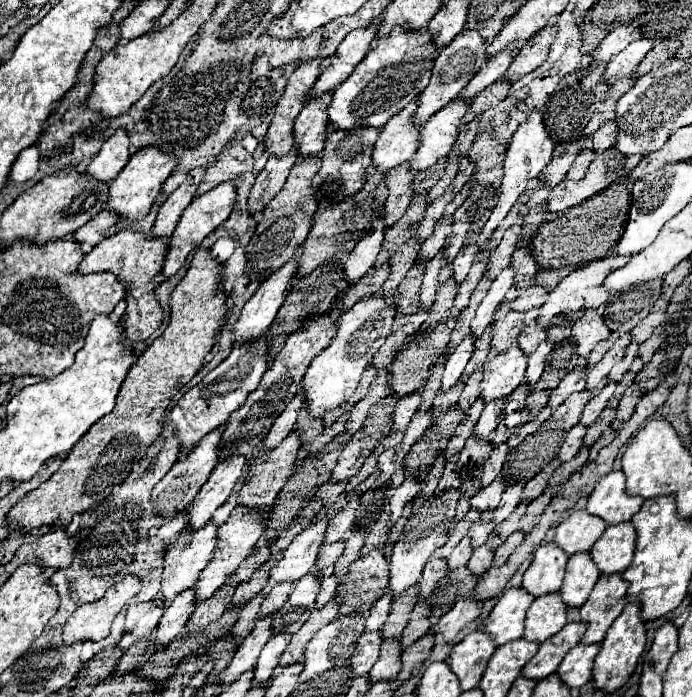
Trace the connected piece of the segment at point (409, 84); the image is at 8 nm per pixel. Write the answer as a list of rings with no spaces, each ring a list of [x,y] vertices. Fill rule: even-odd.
[[[394,28],[388,38],[378,40],[370,48],[366,58],[354,68],[352,76],[332,92],[332,102],[328,104],[328,124],[342,130],[360,126],[382,128],[426,88],[436,56],[438,50],[430,44],[430,36],[424,30],[410,32]]]

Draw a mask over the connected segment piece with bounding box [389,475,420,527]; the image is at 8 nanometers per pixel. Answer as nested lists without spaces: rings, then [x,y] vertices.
[[[407,476],[404,482],[396,488],[396,492],[389,500],[390,505],[390,520],[389,527],[392,527],[394,523],[402,515],[403,509],[416,494],[420,491],[420,480],[414,476]]]

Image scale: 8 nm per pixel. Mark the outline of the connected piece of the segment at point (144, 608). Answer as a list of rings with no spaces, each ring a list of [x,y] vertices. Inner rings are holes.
[[[144,602],[144,604],[132,604],[126,612],[126,636],[130,634],[132,638],[140,640],[152,634],[156,628],[160,616],[162,616],[162,604],[158,602]]]

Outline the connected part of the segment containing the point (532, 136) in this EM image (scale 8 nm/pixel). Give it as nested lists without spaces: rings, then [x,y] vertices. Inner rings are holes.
[[[534,110],[528,120],[524,124],[518,126],[518,130],[514,132],[512,140],[510,140],[510,146],[508,146],[508,152],[506,152],[506,160],[504,160],[504,176],[502,176],[502,186],[500,186],[500,196],[498,196],[498,204],[494,206],[492,210],[492,216],[488,218],[486,226],[482,228],[482,232],[478,234],[478,242],[476,244],[486,244],[488,238],[492,236],[492,232],[498,228],[498,224],[504,220],[504,216],[508,214],[508,210],[516,204],[518,196],[522,194],[522,190],[526,188],[526,184],[536,178],[544,166],[550,162],[552,158],[552,152],[554,152],[554,142],[550,140],[546,128],[544,128],[544,122],[542,122],[542,112],[540,110]]]

